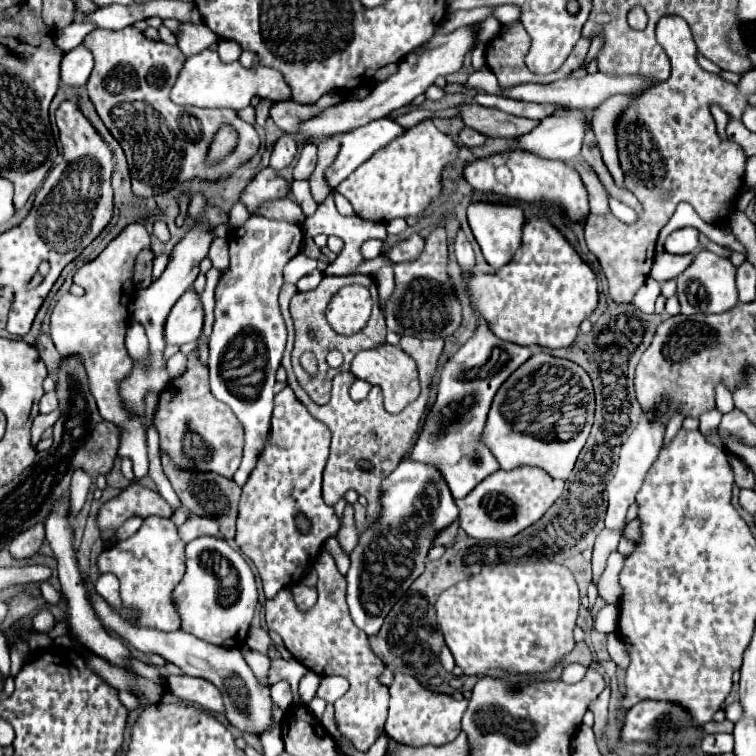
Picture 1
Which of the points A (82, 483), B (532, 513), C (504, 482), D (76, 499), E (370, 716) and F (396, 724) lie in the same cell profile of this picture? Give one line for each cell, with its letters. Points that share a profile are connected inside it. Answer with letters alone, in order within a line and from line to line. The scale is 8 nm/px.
A D
B C
E
F

